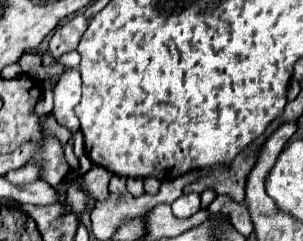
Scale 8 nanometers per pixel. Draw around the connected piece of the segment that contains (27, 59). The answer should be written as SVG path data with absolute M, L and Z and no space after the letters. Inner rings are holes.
M24 53L21 58L19 59L18 63L20 64L22 71L24 73L27 72L27 67L34 67L36 65L42 65L42 57L36 53Z

